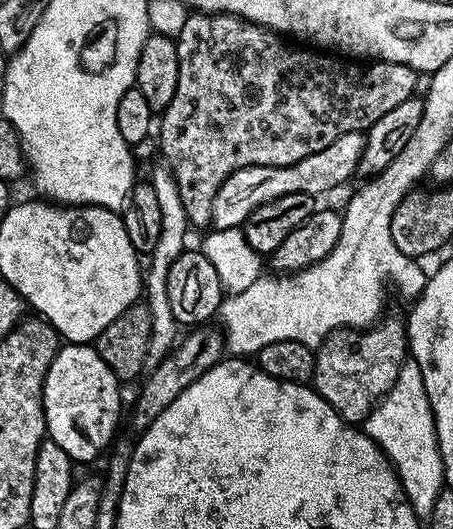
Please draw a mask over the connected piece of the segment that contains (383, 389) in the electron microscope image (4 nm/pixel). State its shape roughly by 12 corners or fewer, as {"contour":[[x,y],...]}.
{"contour":[[403,319],[331,332],[316,392],[356,426],[409,359]]}

